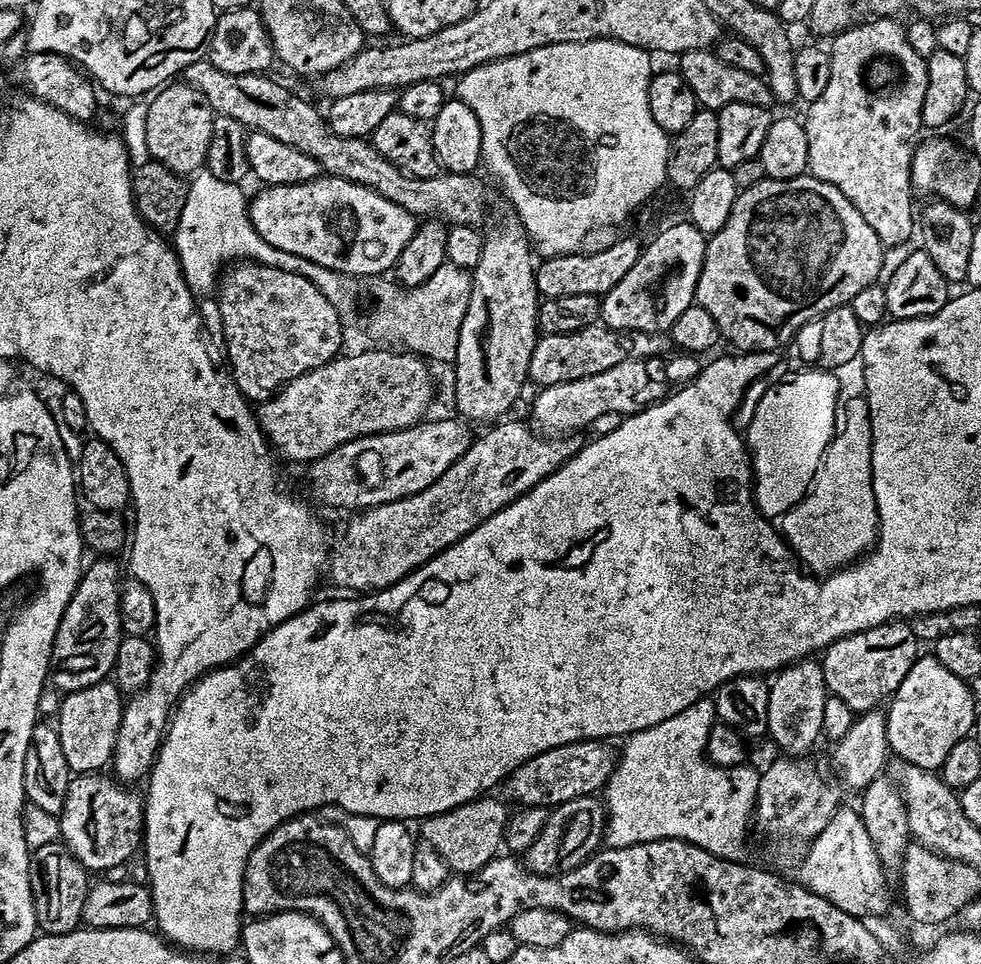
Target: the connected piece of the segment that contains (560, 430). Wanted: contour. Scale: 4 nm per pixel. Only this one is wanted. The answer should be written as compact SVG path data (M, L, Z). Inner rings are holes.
M675 354L676 356L669 355L667 358L664 356L651 356L645 360L627 360L626 362L618 362L618 366L610 366L610 370L602 370L602 374L594 374L590 378L578 378L574 382L562 382L561 384L555 384L549 388L540 388L537 391L536 401L532 404L532 416L535 427L544 434L576 434L581 430L579 428L587 429L594 422L594 418L598 418L601 414L610 414L611 412L621 412L624 417L632 415L634 412L641 412L642 409L650 407L656 403L657 400L665 400L667 396L671 396L672 393L677 392L678 389L684 388L697 376L700 372L702 364L695 355L692 354Z

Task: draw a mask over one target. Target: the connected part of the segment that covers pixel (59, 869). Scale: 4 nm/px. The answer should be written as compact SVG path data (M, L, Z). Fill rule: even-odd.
M57 842L50 846L38 846L28 862L30 890L34 898L34 914L36 926L41 933L53 936L72 932L81 927L84 915L82 906L86 906L86 894L90 887L90 873L83 868L70 854L63 843Z

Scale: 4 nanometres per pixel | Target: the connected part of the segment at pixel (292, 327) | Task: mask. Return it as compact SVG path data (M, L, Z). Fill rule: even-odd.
M236 262L219 277L215 296L216 308L220 311L220 328L224 331L224 348L228 351L226 364L238 390L250 402L270 399L277 388L283 388L294 378L329 364L341 355L345 325L322 290L299 274L255 262Z

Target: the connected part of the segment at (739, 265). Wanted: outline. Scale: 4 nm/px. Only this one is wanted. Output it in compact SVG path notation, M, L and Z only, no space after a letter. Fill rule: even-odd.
M810 174L795 176L789 180L770 180L765 178L754 186L743 189L734 202L734 210L730 210L730 218L726 218L726 226L722 230L711 233L706 243L706 254L702 262L702 274L698 278L695 303L702 306L718 322L718 330L725 341L733 344L733 349L742 352L776 352L783 344L791 345L796 339L798 330L806 326L806 322L817 320L830 310L848 306L856 294L863 288L877 283L884 262L885 245L882 244L878 234L866 223L864 212L838 186L830 186L830 182L822 182Z

